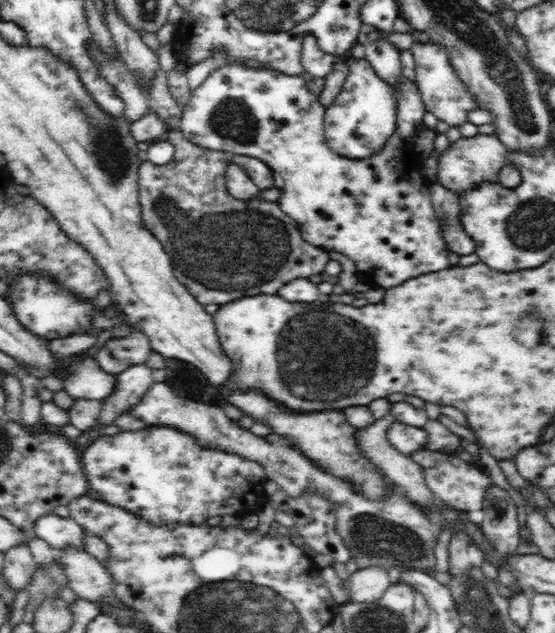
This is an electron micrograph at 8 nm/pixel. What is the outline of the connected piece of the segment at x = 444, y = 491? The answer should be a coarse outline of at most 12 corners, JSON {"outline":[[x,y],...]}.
{"outline":[[425,448],[409,456],[438,501],[486,510],[492,483],[477,463]]}

